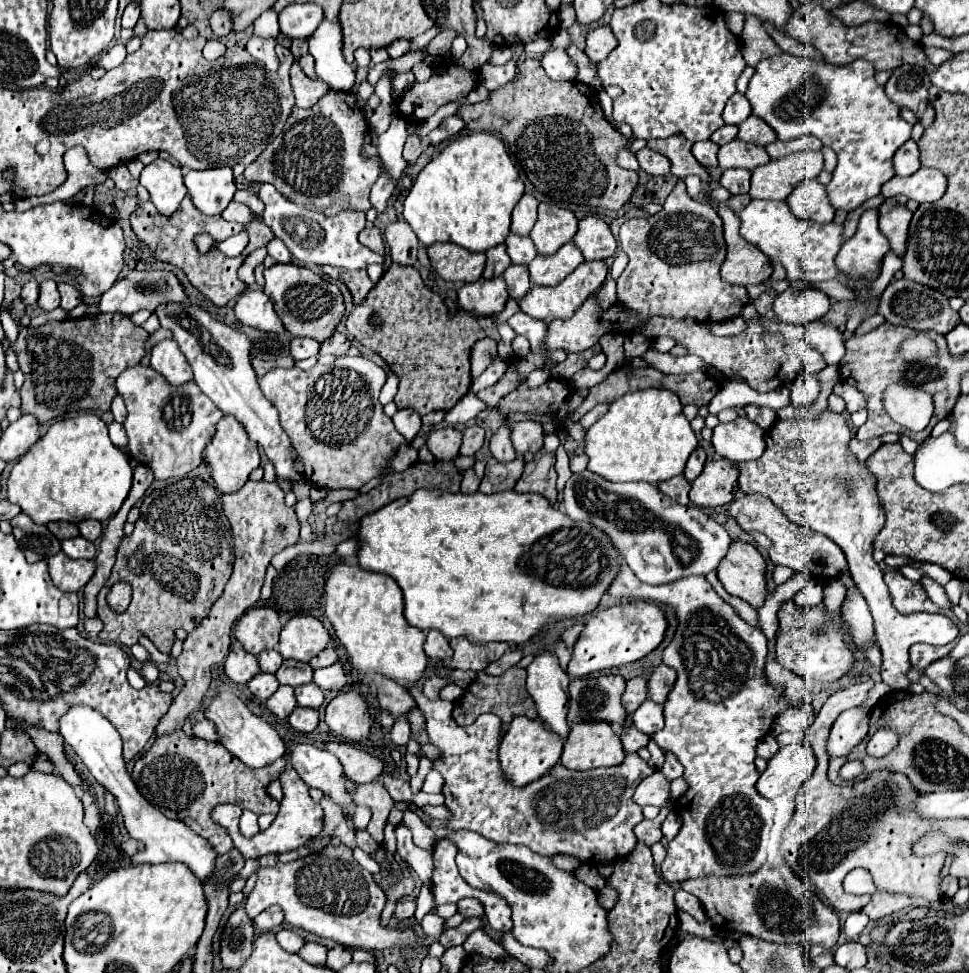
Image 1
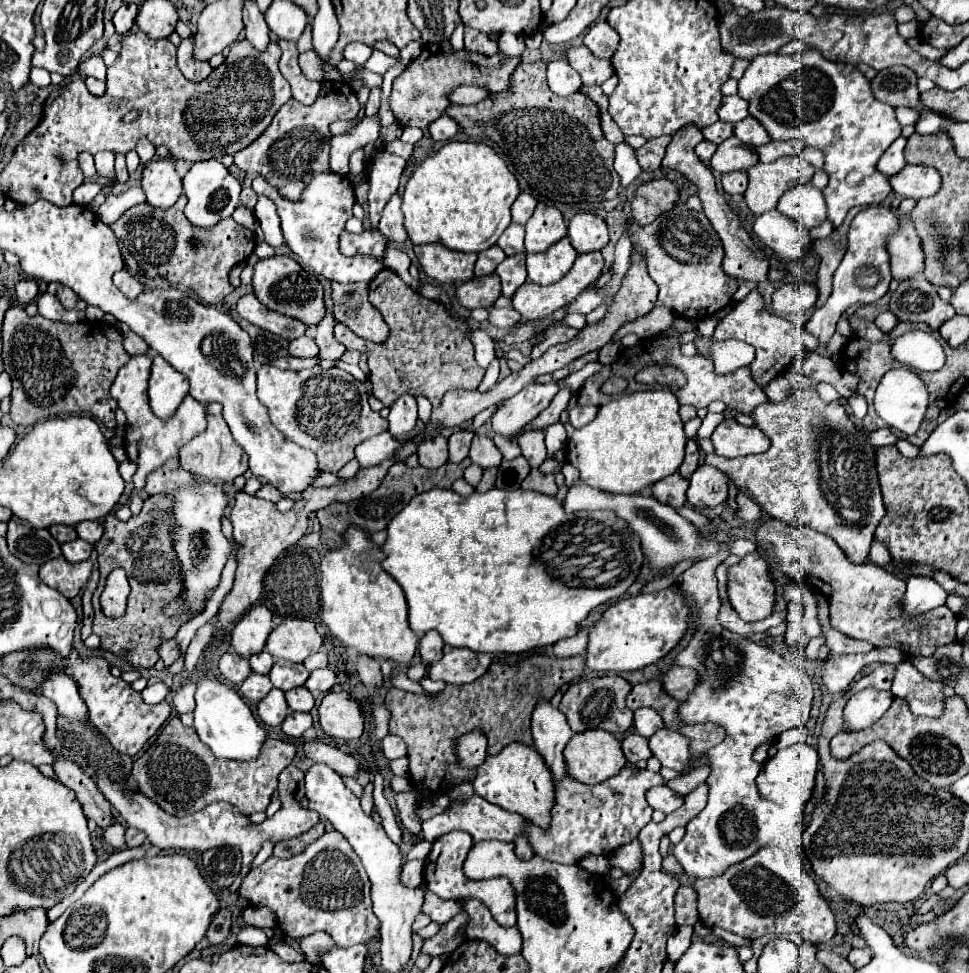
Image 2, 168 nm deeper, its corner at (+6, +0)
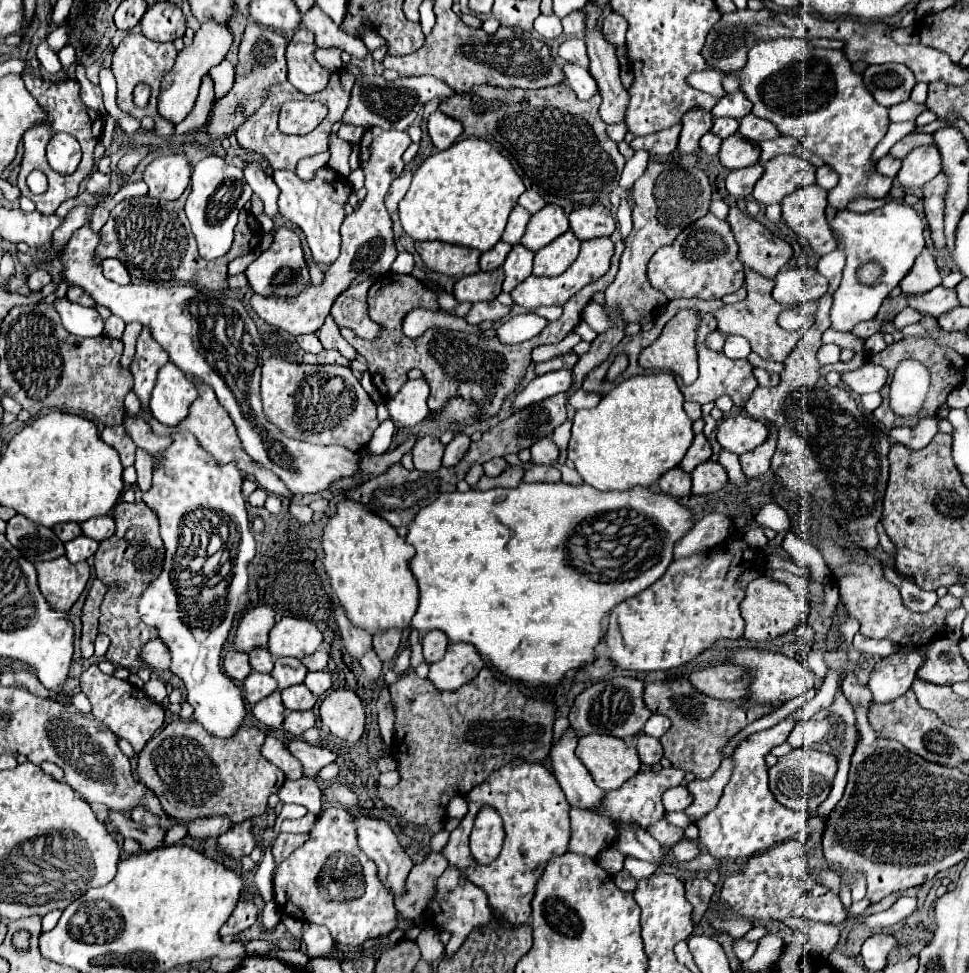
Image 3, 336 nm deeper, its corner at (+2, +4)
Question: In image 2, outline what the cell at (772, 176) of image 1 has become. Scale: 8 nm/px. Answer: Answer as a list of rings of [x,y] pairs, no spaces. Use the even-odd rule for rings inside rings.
[[[782,157],[774,163],[758,163],[748,169],[750,183],[744,193],[746,205],[754,215],[776,209],[776,203],[784,191],[808,183],[812,175],[814,167],[802,157]]]

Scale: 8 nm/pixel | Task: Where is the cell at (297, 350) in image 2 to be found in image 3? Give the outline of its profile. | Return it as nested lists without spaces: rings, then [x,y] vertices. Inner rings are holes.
[[[310,333],[310,335],[300,335],[300,337],[298,337],[298,345],[300,345],[306,353],[320,353],[320,351],[322,351],[322,343],[316,339],[314,333]]]

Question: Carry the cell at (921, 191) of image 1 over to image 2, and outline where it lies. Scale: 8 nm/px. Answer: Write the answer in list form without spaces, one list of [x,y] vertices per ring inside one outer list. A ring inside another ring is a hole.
[[[906,165],[898,175],[890,177],[890,185],[900,197],[922,199],[940,189],[940,173],[928,165]]]

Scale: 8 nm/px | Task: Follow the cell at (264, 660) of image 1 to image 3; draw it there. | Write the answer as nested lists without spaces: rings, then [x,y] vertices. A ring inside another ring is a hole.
[[[254,649],[248,653],[250,655],[250,665],[258,673],[270,673],[274,667],[274,659],[268,649]]]

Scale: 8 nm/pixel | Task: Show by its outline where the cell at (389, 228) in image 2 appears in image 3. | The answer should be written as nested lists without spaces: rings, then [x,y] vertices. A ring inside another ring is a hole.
[[[404,171],[404,173],[392,183],[392,187],[390,187],[388,195],[386,195],[386,201],[384,201],[388,213],[396,213],[396,211],[398,211],[398,203],[400,203],[400,199],[406,195],[406,191],[408,191],[408,187],[410,187],[410,181],[412,181],[412,173],[410,173],[410,171]]]

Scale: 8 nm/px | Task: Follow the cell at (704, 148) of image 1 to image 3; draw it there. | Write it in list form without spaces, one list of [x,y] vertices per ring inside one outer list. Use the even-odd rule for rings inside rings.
[[[706,133],[706,135],[700,139],[700,149],[702,149],[704,153],[708,153],[708,155],[718,155],[720,143],[722,143],[722,139],[720,139],[718,135]]]

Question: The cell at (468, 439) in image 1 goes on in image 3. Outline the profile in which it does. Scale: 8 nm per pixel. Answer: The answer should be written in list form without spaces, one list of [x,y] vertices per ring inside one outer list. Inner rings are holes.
[[[464,433],[456,435],[456,437],[454,437],[454,439],[452,439],[452,441],[446,445],[442,465],[444,465],[444,467],[458,465],[458,461],[462,461],[462,457],[466,455],[468,445],[470,445],[470,437],[468,437],[468,435],[464,435]]]

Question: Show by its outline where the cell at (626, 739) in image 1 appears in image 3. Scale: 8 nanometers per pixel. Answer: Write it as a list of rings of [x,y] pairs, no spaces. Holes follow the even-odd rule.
[[[638,735],[638,745],[636,745],[638,757],[644,765],[654,765],[662,759],[662,745],[658,739],[650,737],[650,735]]]

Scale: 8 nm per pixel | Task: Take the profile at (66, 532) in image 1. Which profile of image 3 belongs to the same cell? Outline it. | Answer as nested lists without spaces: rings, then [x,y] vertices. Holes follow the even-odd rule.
[[[60,523],[60,525],[54,525],[52,529],[58,535],[58,539],[64,541],[64,543],[78,537],[78,535],[82,535],[82,529],[80,529],[78,523]]]

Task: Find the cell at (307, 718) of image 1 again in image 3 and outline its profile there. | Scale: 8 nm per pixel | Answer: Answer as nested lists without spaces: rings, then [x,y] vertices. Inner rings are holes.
[[[290,711],[282,723],[282,729],[294,737],[300,737],[306,729],[314,727],[316,723],[316,717],[312,711]]]

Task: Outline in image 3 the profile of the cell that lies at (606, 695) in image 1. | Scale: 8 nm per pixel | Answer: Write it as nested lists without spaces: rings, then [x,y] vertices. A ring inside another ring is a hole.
[[[610,677],[606,681],[598,681],[574,699],[568,715],[570,725],[578,733],[578,737],[588,733],[606,733],[620,739],[636,735],[638,731],[642,731],[646,719],[652,715],[642,701],[642,693],[644,683],[634,677]]]

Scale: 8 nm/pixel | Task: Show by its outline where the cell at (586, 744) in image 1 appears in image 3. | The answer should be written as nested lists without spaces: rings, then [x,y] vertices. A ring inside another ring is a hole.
[[[592,733],[580,737],[576,755],[588,767],[594,783],[604,791],[618,789],[640,769],[636,749],[626,747],[622,739],[612,735]]]

